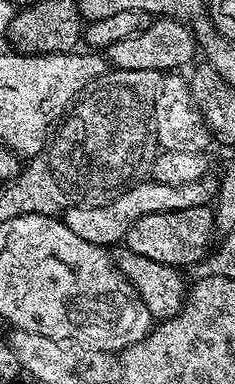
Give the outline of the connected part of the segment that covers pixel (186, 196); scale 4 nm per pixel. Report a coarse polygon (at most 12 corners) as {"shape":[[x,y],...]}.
{"shape":[[143,180],[62,221],[98,245],[123,241],[142,215],[207,206],[219,183]]}

